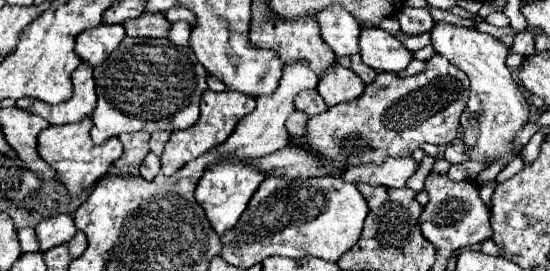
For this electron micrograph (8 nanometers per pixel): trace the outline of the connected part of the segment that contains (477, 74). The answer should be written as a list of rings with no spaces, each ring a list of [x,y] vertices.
[[[436,21],[430,29],[430,35],[436,53],[444,55],[470,79],[470,99],[460,119],[462,145],[466,147],[470,161],[490,165],[508,155],[514,155],[514,151],[518,149],[516,133],[520,133],[530,121],[530,105],[522,93],[522,87],[512,79],[510,69],[506,67],[508,47],[490,33],[444,21]]]

